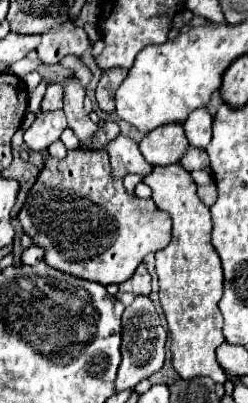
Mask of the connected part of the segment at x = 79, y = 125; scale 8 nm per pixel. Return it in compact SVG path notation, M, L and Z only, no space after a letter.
M52 77L46 81L60 81L64 85L64 113L68 119L68 127L78 137L78 149L96 149L92 145L92 133L96 133L98 125L90 121L88 113L84 113L84 89L76 77Z

